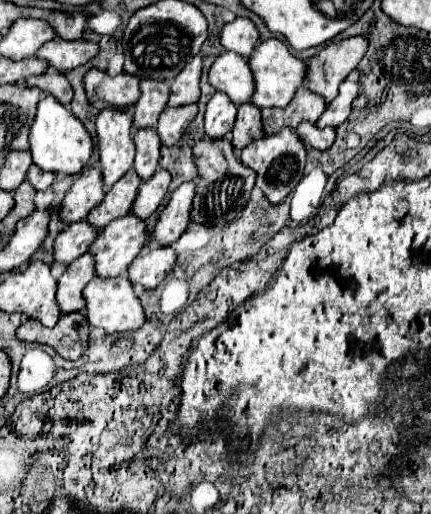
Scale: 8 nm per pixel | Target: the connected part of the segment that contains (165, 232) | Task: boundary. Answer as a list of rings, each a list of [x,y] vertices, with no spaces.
[[[196,180],[184,182],[170,198],[166,208],[162,210],[158,224],[154,226],[152,238],[158,240],[158,244],[172,244],[176,242],[182,232],[190,224],[190,210],[192,210],[192,196],[196,194]]]

